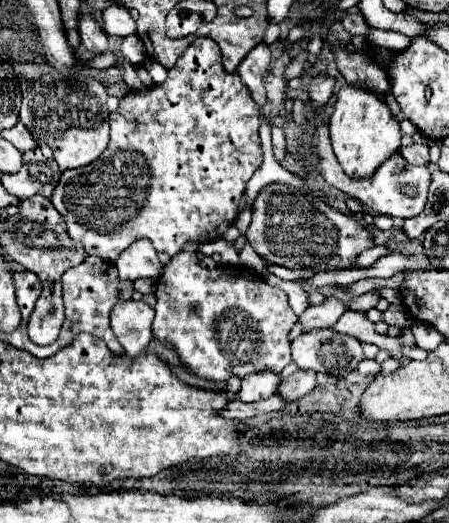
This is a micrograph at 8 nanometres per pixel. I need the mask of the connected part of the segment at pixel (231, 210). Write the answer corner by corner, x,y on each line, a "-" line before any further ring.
197,37
187,49
185,53
179,57
179,61
175,63
173,69
169,69
169,77
163,83
157,83
151,89
145,91
133,91
127,97
121,99
121,105
117,111
111,113
109,121
111,121
111,141
109,147
105,149
105,153
101,153
101,157
85,167
79,169
69,169
61,173
59,183
53,189
51,195
51,203
55,205
55,209
61,213
61,217
67,223
67,233
73,241
81,243
87,255
97,255
105,261
117,261
117,257
137,239
147,237
153,247
157,251
165,251
167,255
177,255
181,253
181,249
187,243
203,243
209,239
219,239
237,219
239,215
239,207
243,203
243,193
245,193
245,185
251,179
251,175
261,167
263,163
263,153
261,153
261,139
259,139
259,127
261,127
261,117
263,111
261,107
255,103
255,99
251,97
251,91
247,89
247,85
241,81
241,77
237,73
227,73
221,65
221,53
219,53
219,45
209,39
209,37

